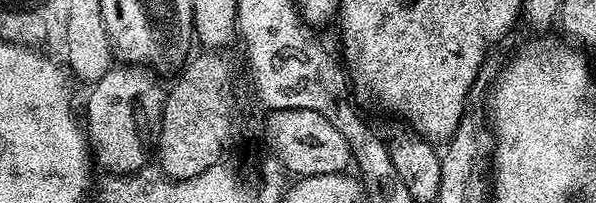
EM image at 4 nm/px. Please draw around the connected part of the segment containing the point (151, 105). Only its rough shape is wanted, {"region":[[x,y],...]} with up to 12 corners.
{"region":[[116,63],[90,85],[85,135],[108,173],[148,167],[167,88]]}

